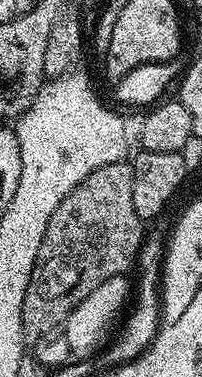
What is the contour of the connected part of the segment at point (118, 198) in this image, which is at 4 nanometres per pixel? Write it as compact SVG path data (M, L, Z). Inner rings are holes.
M122 159L91 171L91 175L87 175L87 179L83 179L83 183L74 187L67 199L63 199L63 203L55 207L51 223L47 223L43 243L39 243L39 255L27 283L27 295L23 295L21 322L25 338L37 338L37 334L61 321L73 301L86 299L104 280L126 275L130 272L129 268L132 270L138 264L147 229L141 217L135 215L135 203L131 200L132 182L133 166L128 160Z

